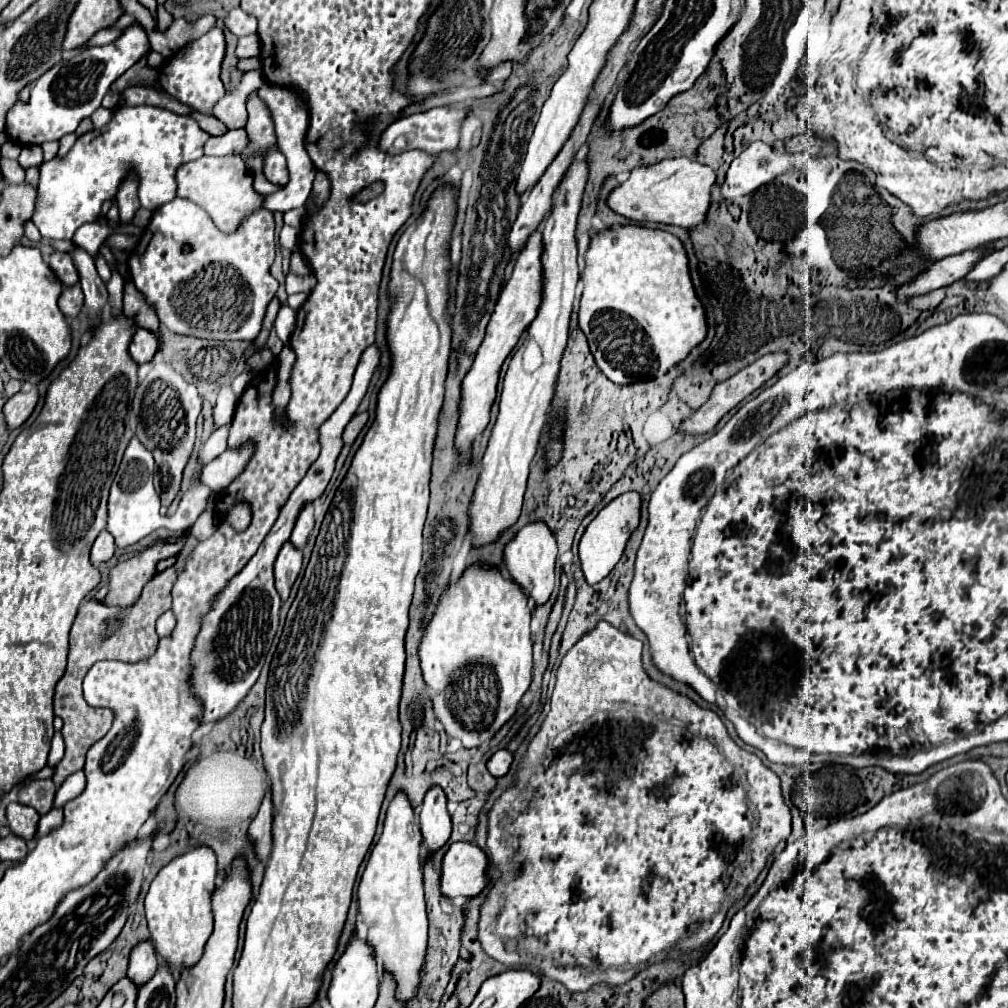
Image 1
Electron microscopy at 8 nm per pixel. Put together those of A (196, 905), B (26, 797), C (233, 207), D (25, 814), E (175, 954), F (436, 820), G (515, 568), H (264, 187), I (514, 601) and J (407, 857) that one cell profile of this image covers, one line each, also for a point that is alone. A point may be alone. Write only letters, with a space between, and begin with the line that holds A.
A E
B
C
D
F
G
H
I
J

